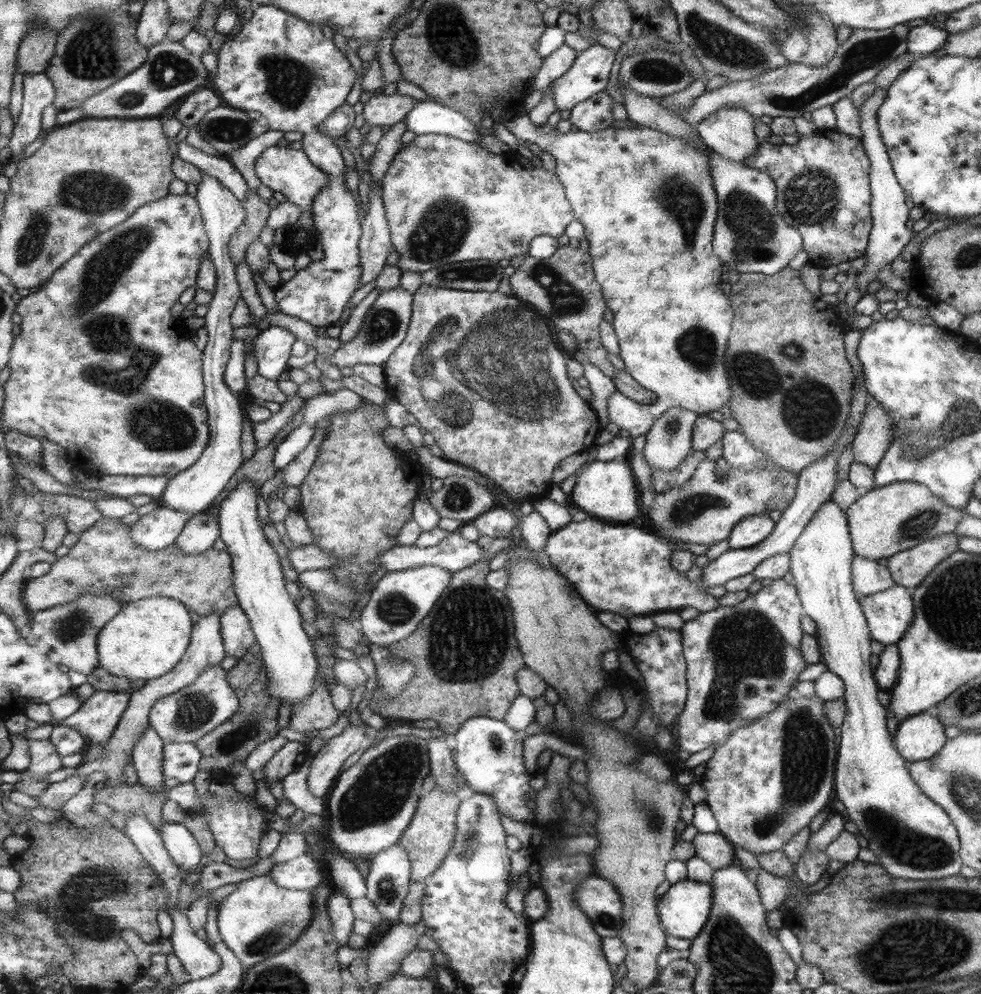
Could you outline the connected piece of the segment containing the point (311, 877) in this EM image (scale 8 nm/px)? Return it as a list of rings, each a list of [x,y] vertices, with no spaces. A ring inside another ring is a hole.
[[[307,853],[284,863],[275,863],[267,875],[271,875],[277,887],[287,890],[313,891],[321,882],[321,869]]]

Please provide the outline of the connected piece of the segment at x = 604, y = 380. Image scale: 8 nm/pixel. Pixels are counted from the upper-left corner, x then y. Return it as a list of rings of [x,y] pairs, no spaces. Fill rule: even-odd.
[[[579,360],[579,363],[583,367],[582,377],[587,381],[587,387],[593,395],[591,407],[595,409],[595,414],[598,414],[599,420],[606,422],[608,420],[606,402],[607,398],[616,390],[614,382],[591,362],[581,362]]]

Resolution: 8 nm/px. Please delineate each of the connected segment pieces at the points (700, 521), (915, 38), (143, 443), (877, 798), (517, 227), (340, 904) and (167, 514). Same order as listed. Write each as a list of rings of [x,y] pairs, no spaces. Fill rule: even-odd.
[[[704,458],[691,477],[673,488],[655,492],[647,516],[653,528],[683,543],[713,545],[730,536],[737,522],[753,514],[767,514],[769,508],[785,510],[794,498],[797,474],[783,470],[775,463],[763,462],[759,468],[743,471],[728,465],[727,474],[719,476],[715,461]]]
[[[927,21],[923,25],[914,26],[907,30],[907,36],[904,39],[906,52],[923,56],[940,54],[947,37],[945,30],[934,27],[931,21]]]
[[[169,193],[157,201],[139,206],[126,222],[110,231],[107,230],[83,246],[39,291],[23,297],[17,309],[17,313],[22,317],[21,332],[16,336],[8,366],[12,370],[11,377],[4,386],[7,397],[3,405],[3,426],[7,431],[19,430],[27,436],[39,438],[40,441],[45,438],[57,442],[68,450],[72,466],[95,476],[167,475],[167,478],[171,478],[190,468],[198,460],[210,440],[210,427],[207,422],[209,414],[206,410],[205,387],[202,382],[202,352],[191,341],[191,331],[183,327],[181,320],[173,320],[169,314],[169,308],[177,302],[179,294],[185,288],[196,285],[201,255],[209,256],[210,240],[207,238],[196,201],[187,193],[181,196],[171,196]]]
[[[831,498],[817,507],[809,522],[803,526],[793,547],[788,551],[788,573],[792,577],[792,586],[801,600],[803,614],[813,620],[816,627],[816,643],[820,660],[825,668],[837,675],[845,685],[843,702],[845,716],[840,729],[838,760],[835,762],[835,798],[847,810],[849,820],[857,827],[856,836],[867,841],[865,848],[873,852],[887,873],[895,878],[933,880],[955,876],[962,865],[961,846],[958,832],[949,815],[932,799],[919,790],[918,784],[910,776],[909,764],[902,755],[891,746],[889,733],[885,730],[885,710],[877,704],[877,686],[871,676],[869,666],[869,638],[866,618],[862,614],[862,605],[857,601],[851,583],[853,543],[850,541],[850,527],[847,526],[846,513]]]
[[[416,135],[393,157],[380,187],[391,246],[399,254],[396,267],[401,272],[421,273],[451,262],[526,256],[534,237],[547,235],[557,239],[574,218],[565,188],[553,172],[536,164],[531,169],[523,168],[510,152],[495,155],[452,136]]]
[[[335,890],[335,894],[331,894],[327,901],[327,918],[331,922],[335,939],[341,946],[345,946],[352,932],[354,918],[349,898],[345,898],[345,894],[341,894],[339,890]]]
[[[158,506],[143,514],[132,525],[135,545],[146,552],[156,552],[171,546],[193,514]]]

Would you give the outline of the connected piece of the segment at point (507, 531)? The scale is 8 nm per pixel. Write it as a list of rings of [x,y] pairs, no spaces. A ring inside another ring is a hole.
[[[497,506],[471,520],[479,535],[505,538],[511,535],[515,516],[503,506]]]

